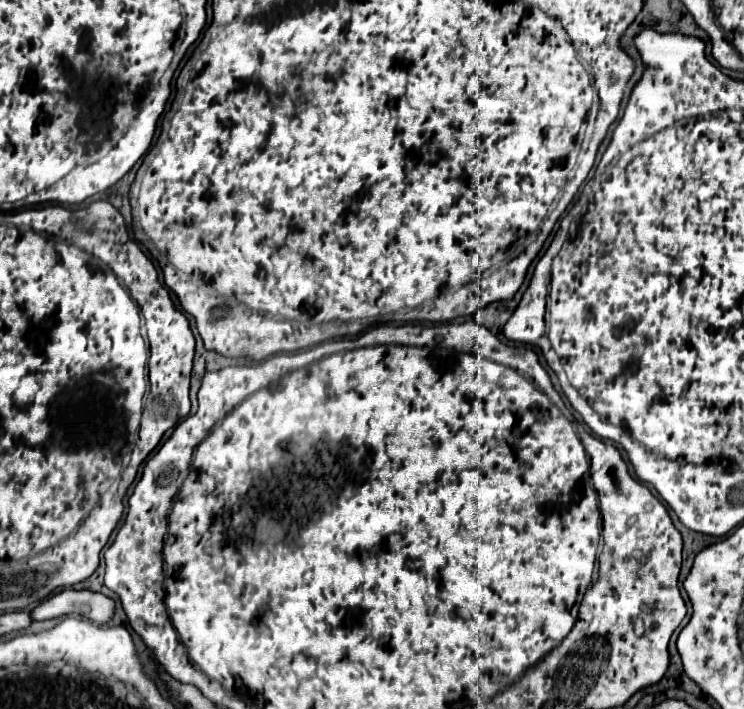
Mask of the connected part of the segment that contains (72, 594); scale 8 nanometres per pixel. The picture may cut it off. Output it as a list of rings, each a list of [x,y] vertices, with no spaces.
[[[66,588],[52,594],[32,610],[34,620],[60,618],[68,614],[80,614],[96,624],[106,624],[114,616],[114,600],[92,590]]]

